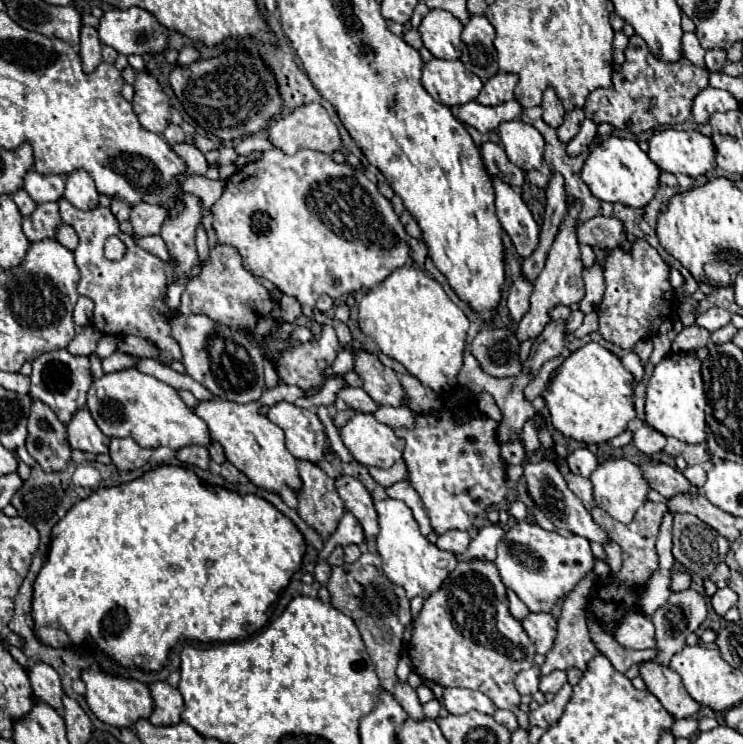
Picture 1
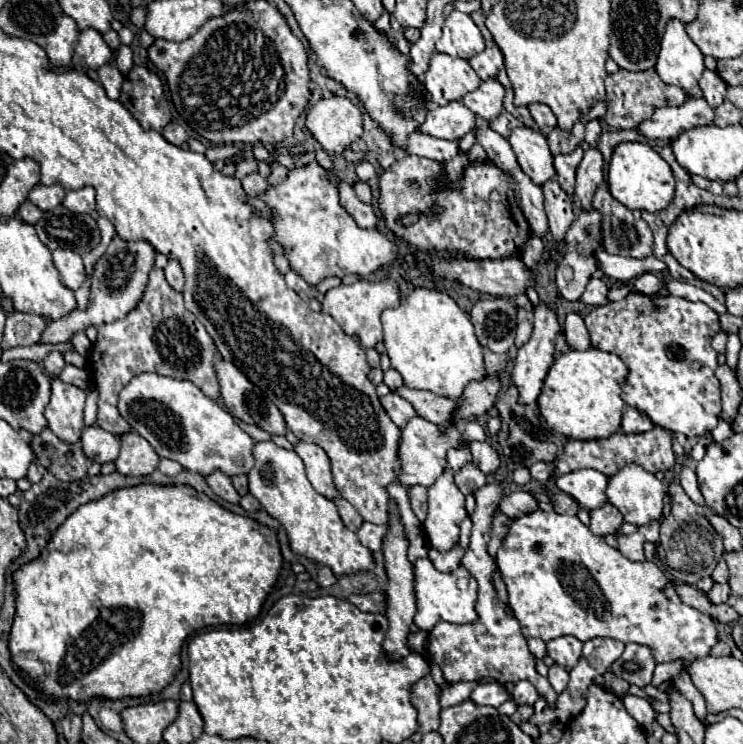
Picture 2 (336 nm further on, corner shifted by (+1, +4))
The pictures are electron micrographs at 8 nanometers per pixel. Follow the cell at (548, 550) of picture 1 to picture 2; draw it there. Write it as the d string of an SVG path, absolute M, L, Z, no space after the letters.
M534 510L534 512L528 512L516 520L512 520L510 524L510 530L496 554L496 564L498 564L498 570L502 574L502 580L506 584L506 590L508 590L508 604L510 608L514 610L514 616L518 618L520 626L522 626L522 634L526 638L530 636L538 636L542 638L544 642L548 642L550 638L558 638L558 636L564 636L564 634L570 634L570 636L576 636L578 640L582 642L588 642L592 638L598 638L598 636L606 636L606 638L614 638L614 640L622 640L624 644L628 642L636 642L636 644L646 644L654 650L654 654L658 654L658 662L670 662L670 660L676 660L676 658L684 658L686 660L686 666L690 666L690 662L694 658L700 658L700 656L708 656L710 654L710 648L716 644L716 626L712 622L710 616L686 606L678 594L674 592L674 588L670 586L670 580L666 578L666 574L658 568L656 562L630 562L628 558L624 558L620 554L620 550L616 548L610 548L606 544L606 540L602 536L594 536L576 516L568 516L568 514L556 514L556 512L544 512L544 510Z

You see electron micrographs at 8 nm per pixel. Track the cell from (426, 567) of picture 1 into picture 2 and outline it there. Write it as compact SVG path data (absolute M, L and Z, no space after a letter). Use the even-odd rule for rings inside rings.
M418 558L414 562L414 588L416 588L416 604L418 604L418 614L414 616L414 622L418 628L426 632L430 632L430 628L434 628L434 624L442 620L452 622L452 624L466 624L478 618L474 610L478 584L466 570L462 570L462 566L452 572L440 572L434 568L430 558ZM462 578L468 580L468 586L464 590L458 588L458 580Z

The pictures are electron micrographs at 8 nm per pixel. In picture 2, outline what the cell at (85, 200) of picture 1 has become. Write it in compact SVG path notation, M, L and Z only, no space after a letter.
M84 186L80 190L68 190L66 192L66 198L64 198L64 206L68 210L74 210L74 212L84 212L84 214L90 214L94 208L96 208L96 200L94 200L96 192L92 186Z

